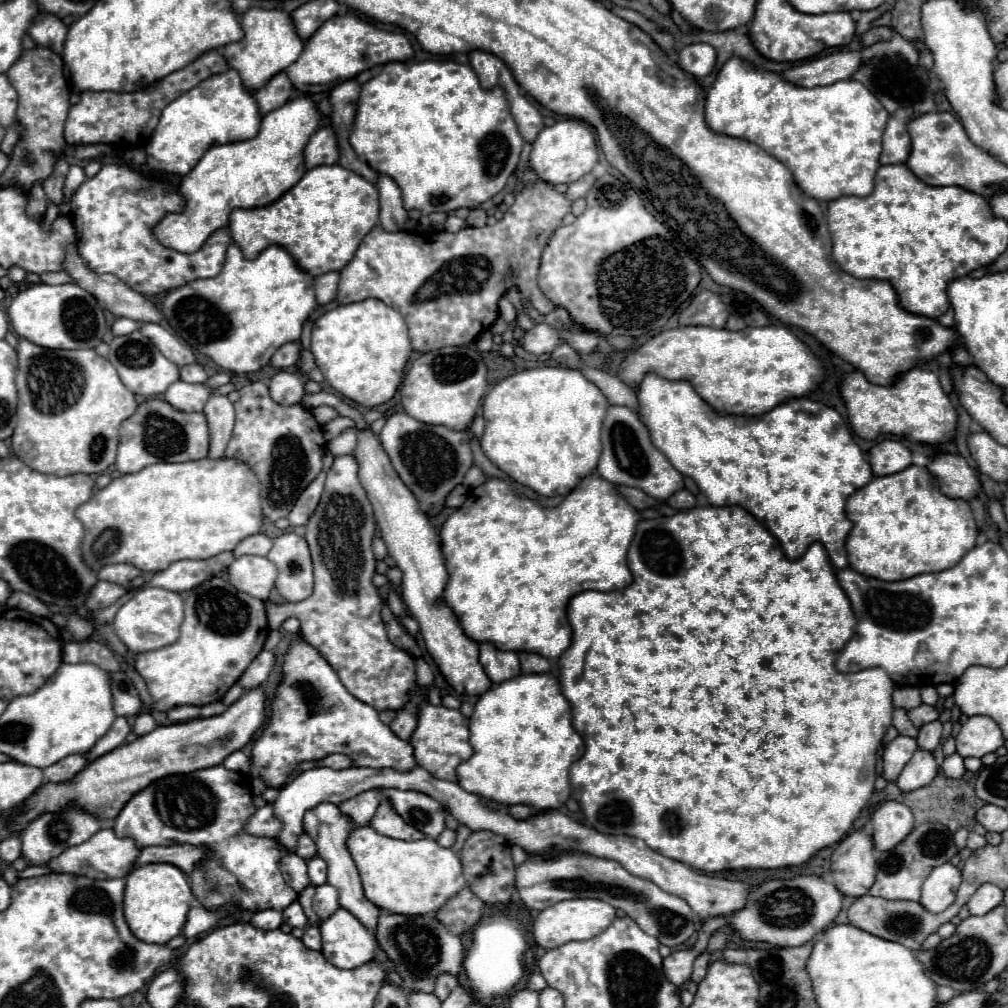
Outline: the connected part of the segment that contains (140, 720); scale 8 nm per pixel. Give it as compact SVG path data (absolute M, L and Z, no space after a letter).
M140 713L136 717L136 723L138 723L138 735L146 735L146 733L156 729L156 721L154 721L154 717L150 713Z

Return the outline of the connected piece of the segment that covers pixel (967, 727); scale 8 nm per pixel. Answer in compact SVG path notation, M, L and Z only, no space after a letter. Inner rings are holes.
M970 717L956 737L956 751L962 757L984 757L1002 745L1002 731L990 717Z

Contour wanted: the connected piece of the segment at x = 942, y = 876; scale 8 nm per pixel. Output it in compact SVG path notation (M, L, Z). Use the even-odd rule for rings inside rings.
M944 863L936 867L924 881L920 903L932 913L940 913L952 905L960 883L962 883L960 869L954 867L952 863Z

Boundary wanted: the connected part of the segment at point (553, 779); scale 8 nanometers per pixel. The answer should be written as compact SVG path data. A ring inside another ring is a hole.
M532 673L518 675L502 683L494 683L488 691L484 691L474 705L474 713L470 717L470 745L474 755L460 763L458 783L484 799L502 803L502 805L534 805L536 809L560 809L570 797L570 765L584 755L582 737L572 727L570 703L560 691L558 677L550 673Z

